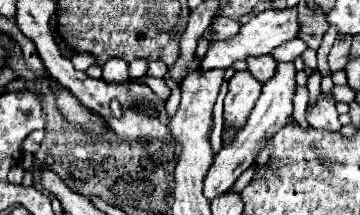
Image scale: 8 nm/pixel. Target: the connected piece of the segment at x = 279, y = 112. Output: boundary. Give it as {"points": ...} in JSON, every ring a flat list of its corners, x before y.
{"points":[[278,63,276,67,276,75,262,87,262,93,248,117,248,123,244,129,240,129,236,133,236,137,222,147,222,151,218,155,214,155,212,161,212,169,208,169,208,177,204,177,204,197,214,199,220,193,228,191,236,179,254,163,254,157,260,153,260,149,266,145,266,139,272,137,276,131,282,129,282,125,288,121,288,117,292,115,292,95,294,95,294,87,296,87,296,69,292,63]]}

